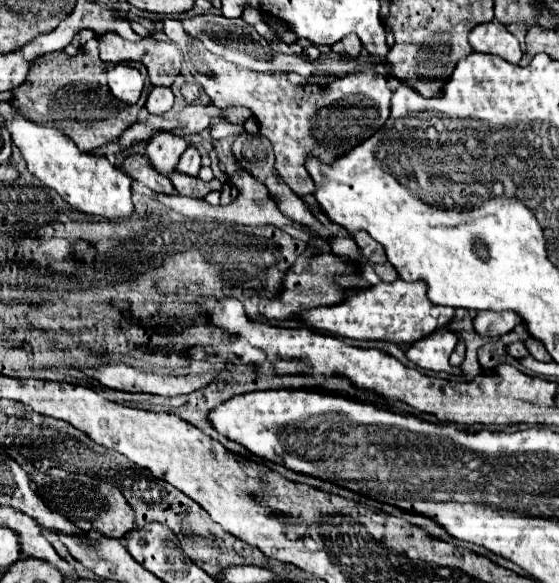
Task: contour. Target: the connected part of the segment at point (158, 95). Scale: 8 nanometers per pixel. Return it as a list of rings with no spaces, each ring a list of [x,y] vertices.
[[[153,87],[149,97],[147,97],[147,103],[145,103],[145,109],[151,113],[151,115],[163,115],[167,113],[171,107],[173,107],[173,93],[169,87]]]

